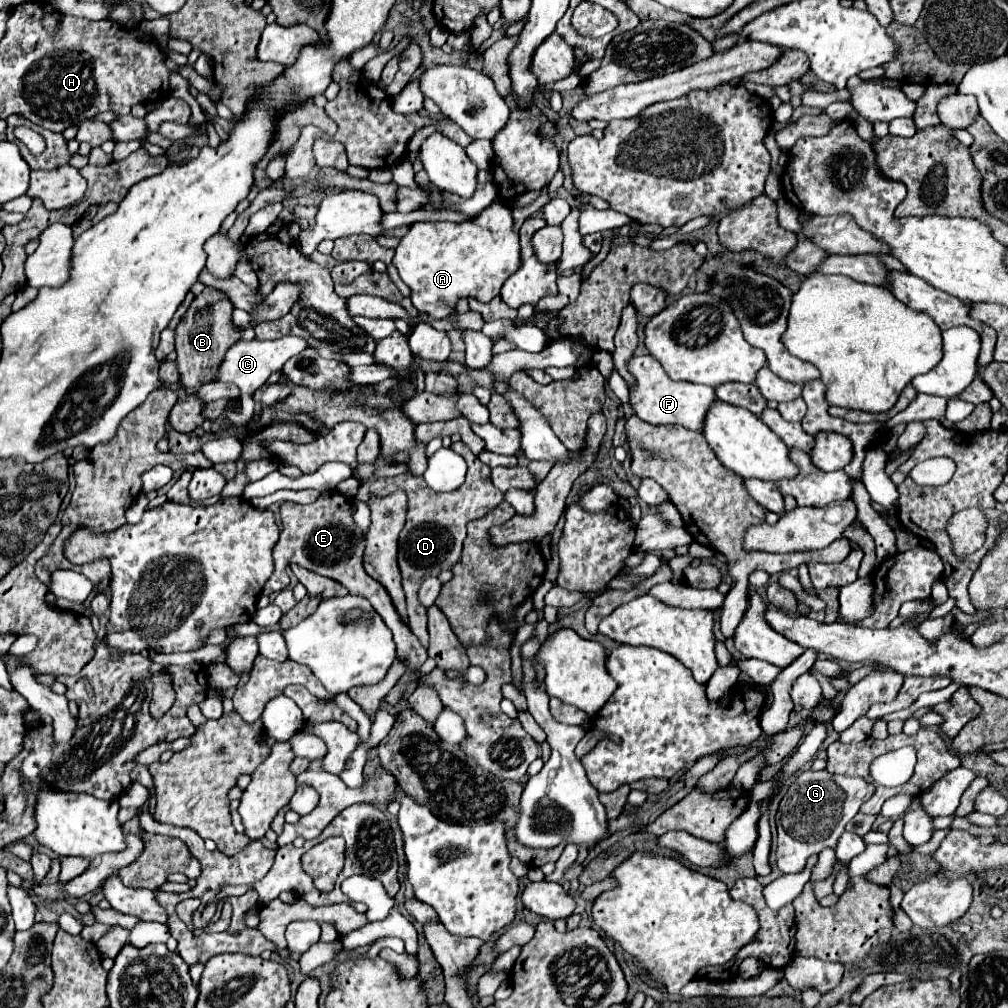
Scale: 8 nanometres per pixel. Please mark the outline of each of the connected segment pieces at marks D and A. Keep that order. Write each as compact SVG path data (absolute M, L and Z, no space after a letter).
M461 441L451 445L453 451L457 451L461 457L467 459L467 477L465 483L449 493L435 493L423 477L405 473L397 477L387 477L387 479L373 479L373 481L363 481L357 499L369 505L371 497L385 497L391 495L395 489L403 489L407 499L409 499L409 511L407 511L407 523L399 535L399 569L403 573L403 589L407 597L407 613L409 613L409 627L415 633L415 637L421 641L423 647L429 643L429 633L427 633L427 611L423 605L419 605L419 599L415 593L419 591L419 585L445 569L451 569L459 557L461 557L461 547L467 535L465 525L473 519L479 519L487 515L491 509L495 509L503 501L503 493L493 487L491 483L491 467L483 465Z
M497 197L477 219L465 223L415 223L395 249L393 265L403 283L411 289L411 301L417 311L447 317L455 311L459 299L477 299L489 303L499 295L503 281L521 265L519 233L513 231L511 209L505 205L513 197Z

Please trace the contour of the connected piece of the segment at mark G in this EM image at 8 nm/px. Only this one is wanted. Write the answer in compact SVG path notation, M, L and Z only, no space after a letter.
M803 771L789 785L777 811L777 867L783 873L801 873L807 859L819 855L823 849L837 847L845 825L859 813L861 805L873 797L875 785L861 777L831 775L821 771Z

